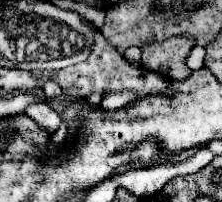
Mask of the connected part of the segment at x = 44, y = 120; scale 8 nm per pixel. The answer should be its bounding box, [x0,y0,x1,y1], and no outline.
[25,103,61,133]

